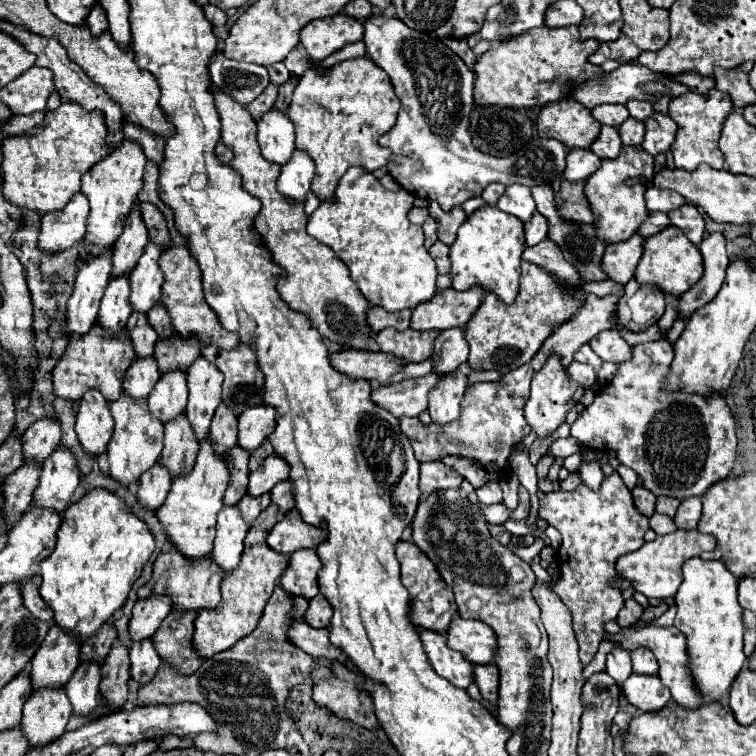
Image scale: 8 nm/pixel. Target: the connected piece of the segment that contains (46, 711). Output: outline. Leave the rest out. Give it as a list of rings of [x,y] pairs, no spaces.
[[[39,690],[23,706],[21,732],[29,748],[39,748],[57,740],[71,718],[71,702],[65,690]]]

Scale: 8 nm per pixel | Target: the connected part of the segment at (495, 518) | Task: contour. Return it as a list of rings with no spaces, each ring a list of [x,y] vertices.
[[[483,504],[483,514],[489,524],[503,524],[511,513],[512,510],[505,508],[505,504],[493,504],[493,506]]]

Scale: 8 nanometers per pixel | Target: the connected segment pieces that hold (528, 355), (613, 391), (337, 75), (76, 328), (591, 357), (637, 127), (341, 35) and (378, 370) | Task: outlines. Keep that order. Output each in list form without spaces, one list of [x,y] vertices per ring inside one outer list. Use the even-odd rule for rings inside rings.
[[[523,262],[521,286],[515,302],[507,306],[497,300],[497,296],[485,294],[479,310],[467,322],[465,340],[469,344],[469,366],[473,370],[499,370],[505,374],[527,364],[537,354],[547,336],[579,312],[583,298],[585,294],[581,290],[573,294],[561,292],[557,282],[545,270],[531,262]]]
[[[665,338],[635,346],[633,358],[619,364],[615,378],[601,390],[597,390],[595,400],[571,424],[571,436],[581,444],[585,444],[587,448],[613,450],[619,462],[635,470],[637,476],[643,480],[643,486],[651,490],[655,496],[663,494],[663,496],[673,496],[677,500],[685,500],[691,496],[705,494],[705,490],[711,484],[731,474],[737,450],[737,436],[735,436],[735,420],[721,396],[709,396],[707,400],[697,394],[661,390],[661,380],[667,376],[671,360],[673,360],[673,348]]]
[[[369,56],[339,62],[327,74],[307,70],[301,76],[301,80],[293,92],[291,106],[287,108],[287,116],[295,126],[297,150],[307,152],[315,162],[315,176],[311,182],[311,192],[315,192],[321,202],[333,202],[335,186],[337,186],[339,178],[347,172],[347,168],[361,166],[361,168],[373,172],[387,164],[389,148],[381,148],[377,140],[379,140],[379,136],[383,136],[385,132],[389,132],[393,128],[399,106],[401,106],[399,98],[393,90],[393,84],[391,84],[387,72],[381,70],[377,64],[373,64],[373,60],[369,60]]]
[[[103,252],[81,264],[73,294],[67,302],[67,334],[83,336],[95,324],[101,296],[105,292],[105,284],[109,284],[111,276],[111,252]]]
[[[583,344],[583,348],[579,348],[579,350],[575,352],[575,360],[577,360],[577,362],[587,362],[587,364],[591,364],[595,370],[599,370],[601,364],[603,364],[603,362],[597,358],[597,354],[591,350],[589,344]]]
[[[625,120],[625,124],[619,126],[619,136],[623,146],[639,146],[643,136],[645,136],[645,124],[639,120]]]
[[[347,14],[313,20],[301,30],[301,44],[313,60],[325,60],[347,44],[363,40],[363,24]]]
[[[339,350],[329,354],[331,366],[351,378],[365,378],[379,384],[387,384],[393,374],[397,374],[405,362],[397,360],[393,354],[371,352],[371,350]]]

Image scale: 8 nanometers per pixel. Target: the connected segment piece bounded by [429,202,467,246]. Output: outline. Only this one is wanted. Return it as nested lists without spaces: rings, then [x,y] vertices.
[[[429,202],[429,214],[437,222],[437,238],[439,238],[439,242],[451,246],[455,242],[455,234],[459,230],[459,226],[467,220],[467,214],[463,212],[463,208],[457,206],[451,212],[443,212],[437,202]]]

